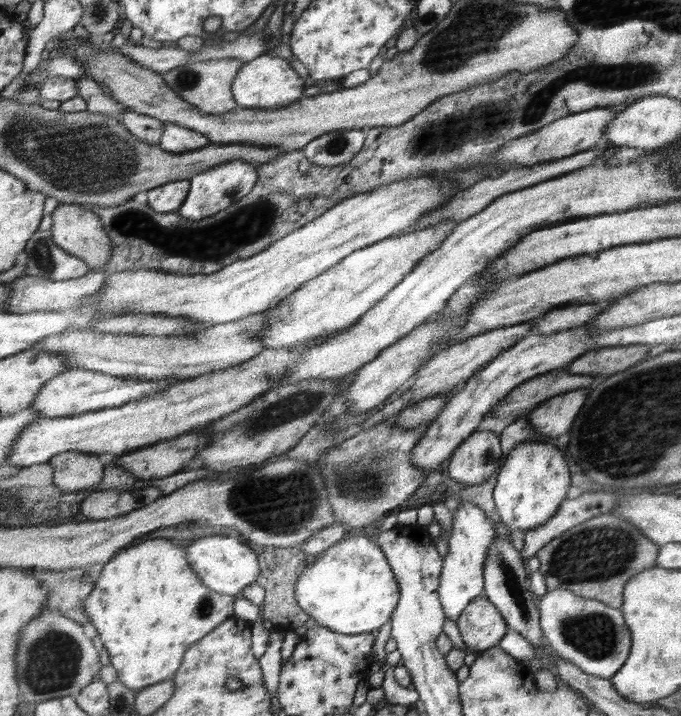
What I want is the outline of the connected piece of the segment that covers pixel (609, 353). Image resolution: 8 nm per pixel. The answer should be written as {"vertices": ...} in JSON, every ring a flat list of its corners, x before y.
{"vertices":[[637,344,588,350,565,367,568,373,608,378,641,363,652,346]]}

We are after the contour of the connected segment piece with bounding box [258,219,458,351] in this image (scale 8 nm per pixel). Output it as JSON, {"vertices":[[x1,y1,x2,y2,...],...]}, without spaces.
{"vertices":[[442,219,435,226,430,225,422,230,381,240,369,247,361,248,360,251,354,251,317,279,302,284,297,291,267,312,267,320,262,323,258,333,265,350,278,351,301,347,301,344,313,342,318,336,350,328,401,284,426,255,440,247,457,223,455,220]]}

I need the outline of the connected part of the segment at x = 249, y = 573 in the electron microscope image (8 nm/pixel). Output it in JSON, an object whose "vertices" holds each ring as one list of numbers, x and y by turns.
{"vertices":[[236,537,200,538,186,548,193,571,201,577,208,588,223,595,238,596,246,586,257,580,261,572,261,568,258,568,259,556,254,554,255,550,250,550,249,544,242,543]]}

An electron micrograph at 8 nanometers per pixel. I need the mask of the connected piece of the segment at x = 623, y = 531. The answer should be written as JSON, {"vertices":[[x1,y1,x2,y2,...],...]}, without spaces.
{"vertices":[[604,514,567,530,535,555,540,560,539,571,544,576,548,591,566,589,620,609,623,588,638,572,655,566,660,550,660,546,629,520,615,514]]}

